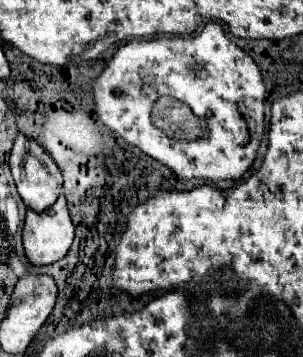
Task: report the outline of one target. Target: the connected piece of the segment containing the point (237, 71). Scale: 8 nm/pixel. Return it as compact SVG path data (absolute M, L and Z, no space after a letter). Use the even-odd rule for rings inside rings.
M208 22L204 30L192 36L160 38L160 40L132 40L116 50L108 66L96 78L92 86L92 100L96 114L106 128L120 134L128 144L140 148L144 154L168 166L182 178L204 180L238 180L254 162L258 140L264 130L264 98L266 88L258 66L242 48L228 40L224 28L218 22ZM158 96L174 96L180 102L188 102L192 112L206 122L206 138L194 142L182 142L168 138L150 120L150 108Z

